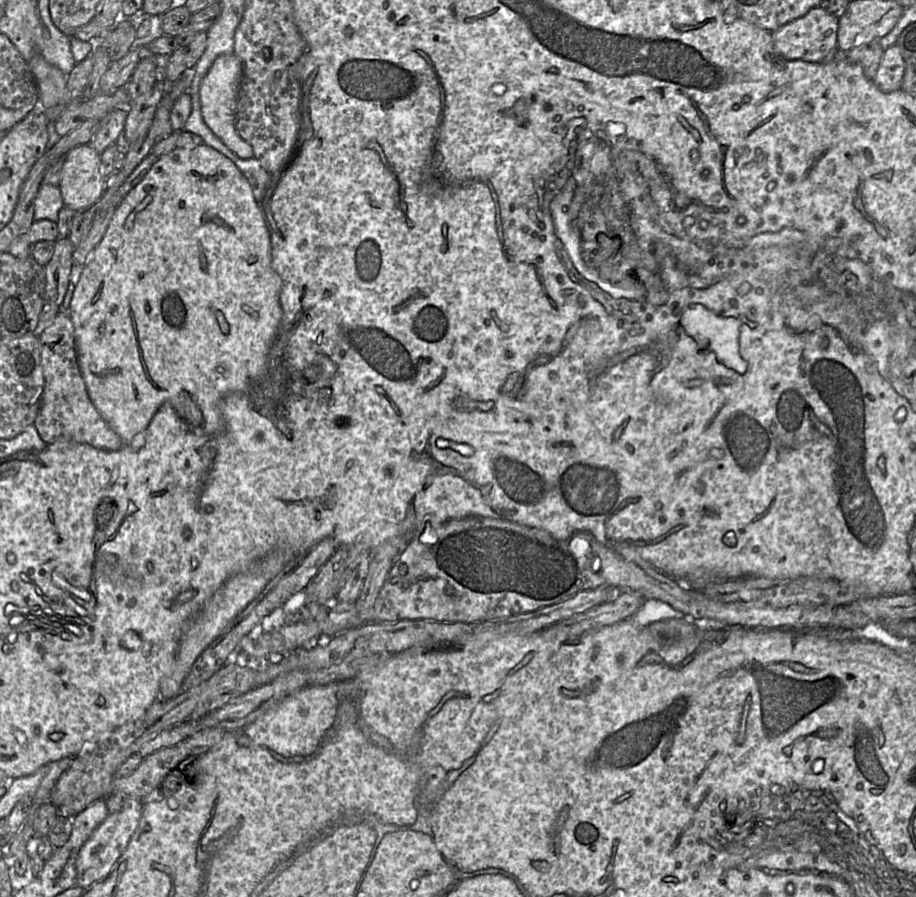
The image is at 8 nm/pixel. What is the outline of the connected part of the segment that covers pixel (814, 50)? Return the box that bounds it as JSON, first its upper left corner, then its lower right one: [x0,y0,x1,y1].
[772,6,838,63]

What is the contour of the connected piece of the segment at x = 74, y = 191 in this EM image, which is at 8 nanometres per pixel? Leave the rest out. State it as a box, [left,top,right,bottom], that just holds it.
[58,144,106,211]

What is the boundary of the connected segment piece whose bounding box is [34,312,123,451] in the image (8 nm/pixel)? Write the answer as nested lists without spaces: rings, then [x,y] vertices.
[[[63,313],[57,316],[39,336],[44,372],[44,392],[34,425],[48,445],[57,441],[85,443],[98,449],[115,451],[123,446],[121,438],[105,422],[93,402],[78,363],[75,331],[71,318]]]

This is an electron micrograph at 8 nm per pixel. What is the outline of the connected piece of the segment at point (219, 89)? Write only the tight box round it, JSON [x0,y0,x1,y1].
[199,54,254,158]

